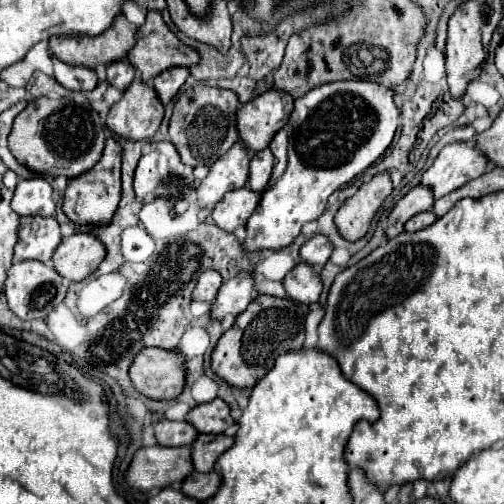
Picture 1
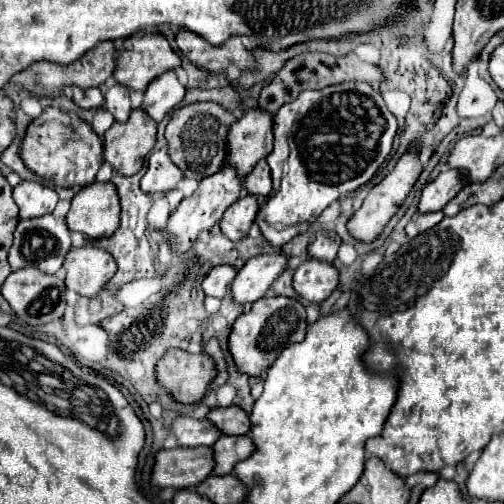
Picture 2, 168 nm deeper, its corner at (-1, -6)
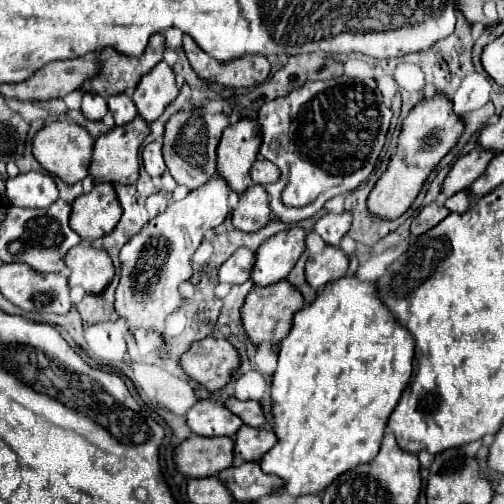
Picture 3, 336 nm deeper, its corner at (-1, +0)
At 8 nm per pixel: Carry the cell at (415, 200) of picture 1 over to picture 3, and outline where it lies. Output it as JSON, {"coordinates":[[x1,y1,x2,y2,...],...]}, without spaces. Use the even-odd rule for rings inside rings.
{"coordinates":[[474,148,466,156,458,158,456,164,452,164,448,178,444,178,444,186,440,186,440,192,444,196,452,196,464,188,468,188,488,166,494,152,486,152,480,148]]}

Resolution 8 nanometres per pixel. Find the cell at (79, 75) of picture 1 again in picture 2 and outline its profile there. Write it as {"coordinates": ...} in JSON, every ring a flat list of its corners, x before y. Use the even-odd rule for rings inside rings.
{"coordinates":[[72,88,72,92,74,92,72,100,76,102,76,106,80,106,84,110,90,110,90,108,98,110,104,104,104,96,98,88,90,88,88,92,80,92,80,88]]}

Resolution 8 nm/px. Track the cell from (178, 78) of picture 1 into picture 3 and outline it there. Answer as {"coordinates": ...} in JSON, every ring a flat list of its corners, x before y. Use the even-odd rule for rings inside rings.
{"coordinates":[[160,62,140,80,132,100,138,108,138,114,144,116,146,122,154,122,164,112,164,108,176,100,178,94,180,88,176,84,174,70,166,62]]}

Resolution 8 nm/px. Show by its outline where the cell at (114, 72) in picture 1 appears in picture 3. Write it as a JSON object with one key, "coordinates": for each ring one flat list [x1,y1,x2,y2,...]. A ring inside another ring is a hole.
{"coordinates":[[116,94,112,98,106,100,108,102,108,108,110,112,114,114,114,122,116,126,122,126,122,124,128,124,138,112,136,112,136,106,132,102,132,98,128,94]]}

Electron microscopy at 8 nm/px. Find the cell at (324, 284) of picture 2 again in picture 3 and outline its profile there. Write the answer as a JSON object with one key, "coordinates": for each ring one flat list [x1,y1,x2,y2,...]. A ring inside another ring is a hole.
{"coordinates":[[326,246,322,254,310,256,306,262,306,282,312,290,322,292,328,284,340,280,348,270,348,256,334,246]]}

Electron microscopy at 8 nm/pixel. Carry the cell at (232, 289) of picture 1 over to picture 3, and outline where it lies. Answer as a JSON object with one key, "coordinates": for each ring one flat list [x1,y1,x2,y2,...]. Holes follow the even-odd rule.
{"coordinates":[[290,228,268,238,268,242,256,250,250,280,262,288,284,280,304,250,304,238,302,228]]}

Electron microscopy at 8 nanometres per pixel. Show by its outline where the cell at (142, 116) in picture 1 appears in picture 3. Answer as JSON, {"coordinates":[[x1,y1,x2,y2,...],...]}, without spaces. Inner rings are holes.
{"coordinates":[[138,114,130,122,130,126,114,126,110,132,96,138,94,158,90,164,90,176,94,176,94,180,98,182,108,180,108,182,118,182,118,184,134,184,138,180,138,168,140,168,138,150,140,150,140,144,146,140,148,132,150,132,148,122,144,122,144,118,140,118]]}

